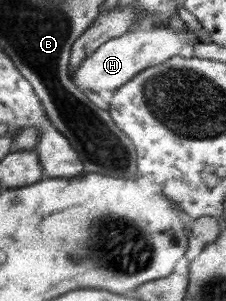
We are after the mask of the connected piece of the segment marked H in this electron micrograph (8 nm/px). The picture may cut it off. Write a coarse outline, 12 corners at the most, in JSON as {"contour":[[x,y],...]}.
{"contour":[[141,26],[99,45],[70,77],[108,97],[199,40]]}

